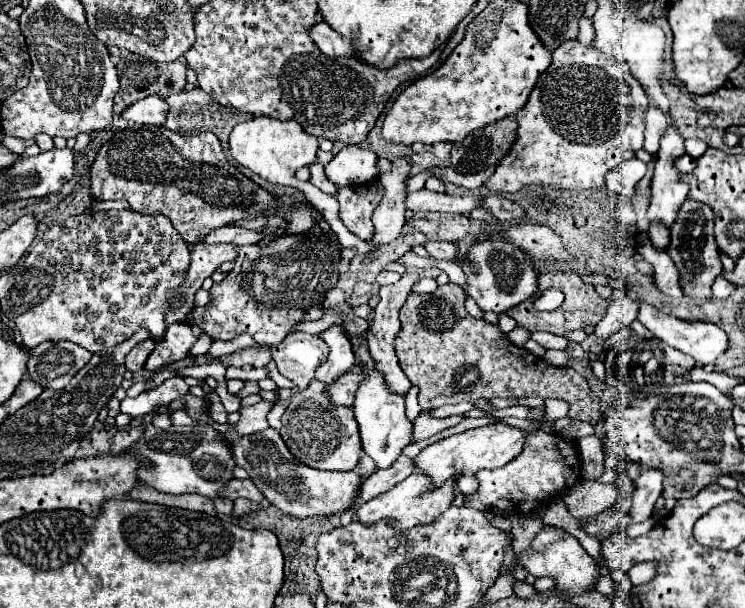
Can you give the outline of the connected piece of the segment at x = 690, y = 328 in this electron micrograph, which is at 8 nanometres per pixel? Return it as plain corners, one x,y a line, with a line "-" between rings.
628,290
628,296
634,298
640,308
638,308
638,316
636,320
642,322
658,340
662,340
664,344
684,352
684,354
690,354
694,360
696,360
696,366
706,366
706,364
714,364
714,360
728,348
728,338
726,334
716,326
716,324
710,324
710,322
686,322
686,320
678,320
674,316
668,316
664,312
660,312
656,306
648,304
646,300
642,300
636,292

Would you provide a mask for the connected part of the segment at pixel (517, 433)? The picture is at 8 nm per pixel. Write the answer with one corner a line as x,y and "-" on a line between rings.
494,420
488,426
472,428
472,430
448,436
440,442
434,442
428,448
424,448
414,460
422,474
428,474
436,486
442,486
456,472
476,474
480,468
500,468
508,464
512,458
516,458
522,452
524,442
526,442
526,432
522,428
510,426
504,420

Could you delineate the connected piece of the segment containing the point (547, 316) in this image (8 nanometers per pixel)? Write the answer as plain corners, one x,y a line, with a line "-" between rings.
562,268
562,270
556,270
556,272
542,272
540,278
538,278
538,292
544,292
544,290
548,290
548,288
558,288
558,290
562,290
564,296
566,296
564,304
562,304
560,308
552,310
552,312
540,312
540,310
534,308
534,300
522,302
522,304
514,306
512,310
508,310
508,314
518,322
518,326
528,328
530,332
542,330
542,332
552,332
552,334
564,336
564,334
568,334
568,332
572,332
572,330
580,330
580,328
586,328
586,326
596,326
596,324
602,320
602,316
604,316
604,312
606,312
606,308
608,308
608,304
610,304
608,300
604,300
604,298
600,298
600,296
596,294
596,290
594,290
592,284
584,282
584,280
582,280
576,272
572,272
572,270
564,270
564,268

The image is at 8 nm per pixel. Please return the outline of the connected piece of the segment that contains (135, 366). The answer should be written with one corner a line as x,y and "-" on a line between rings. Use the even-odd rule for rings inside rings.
146,340
146,342
140,342
138,346
134,346
134,350
130,350
130,354
126,356
126,370
130,370
130,372
142,370
146,364
146,358
154,350
154,346
156,346
154,340

